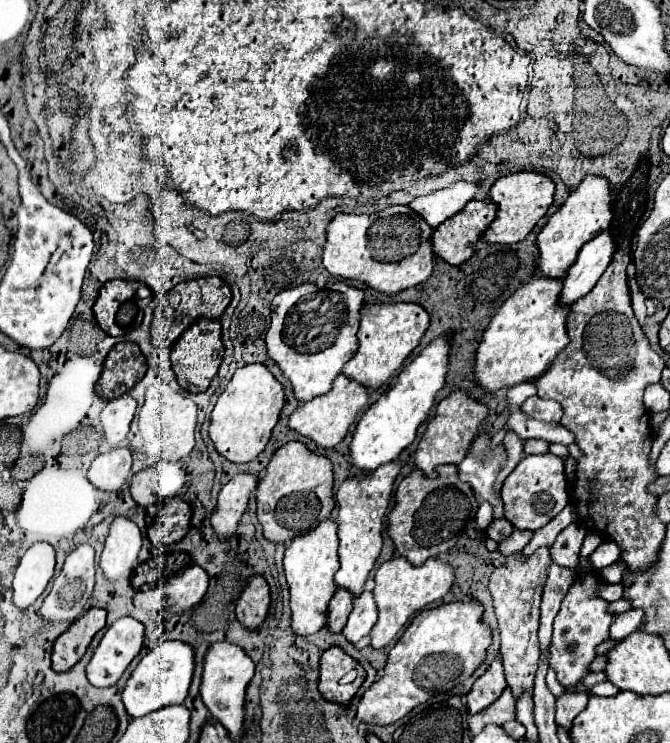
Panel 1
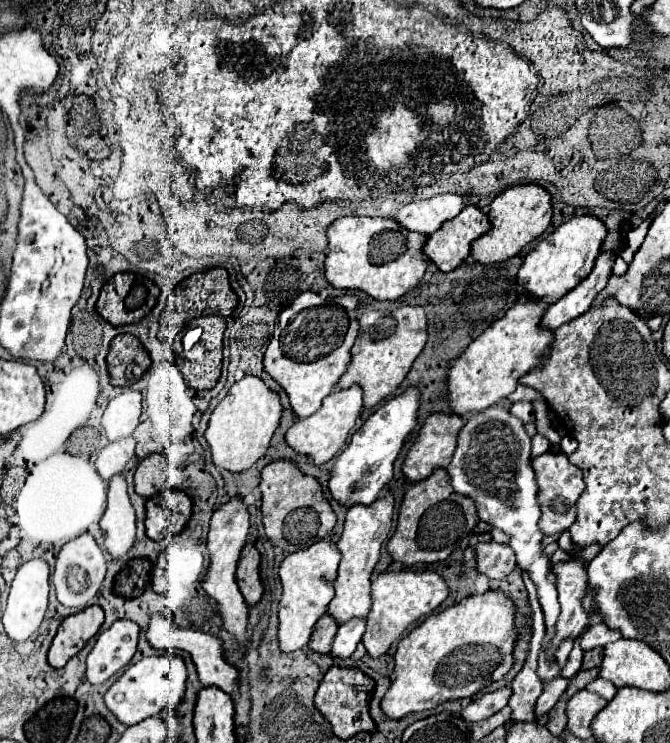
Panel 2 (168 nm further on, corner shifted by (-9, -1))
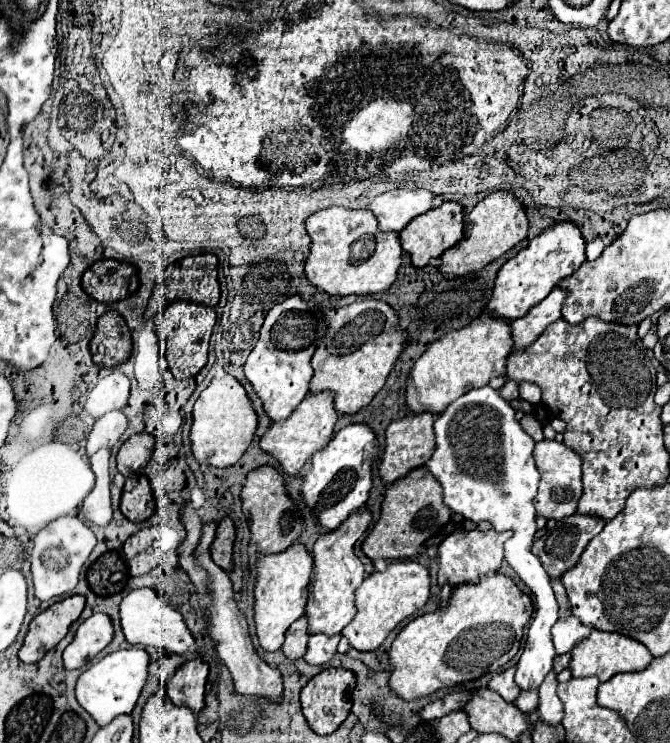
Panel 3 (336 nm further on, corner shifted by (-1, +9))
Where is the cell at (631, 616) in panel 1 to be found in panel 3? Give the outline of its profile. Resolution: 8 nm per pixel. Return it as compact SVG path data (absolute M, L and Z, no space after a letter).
M575 616L567 620L557 620L553 626L553 644L557 654L565 654L573 650L573 644L579 644L583 638L587 638L593 630L585 624L581 624Z

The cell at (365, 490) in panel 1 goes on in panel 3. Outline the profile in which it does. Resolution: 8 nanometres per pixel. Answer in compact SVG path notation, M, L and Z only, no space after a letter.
M359 508L343 528L335 528L331 536L319 536L313 546L313 576L309 582L309 602L307 602L307 618L309 618L309 632L323 632L327 636L339 634L355 616L355 588L363 582L363 564L355 556L355 542L367 532L373 520L373 512L369 508Z

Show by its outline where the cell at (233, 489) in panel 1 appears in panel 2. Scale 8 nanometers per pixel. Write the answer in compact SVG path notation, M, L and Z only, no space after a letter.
M235 498L227 504L223 504L219 510L213 512L211 528L207 536L207 550L209 550L209 566L201 578L201 588L207 592L209 598L215 600L217 612L223 620L223 630L227 630L239 648L247 648L247 616L249 608L245 604L245 598L241 596L239 588L235 586L235 562L239 560L239 550L243 550L243 542L247 542L249 532L249 512L247 506Z

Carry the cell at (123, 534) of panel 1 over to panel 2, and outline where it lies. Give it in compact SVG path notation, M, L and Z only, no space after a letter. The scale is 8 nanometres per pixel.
M123 472L109 480L107 510L99 520L103 530L103 544L113 558L123 558L135 542L135 510L127 496L127 482Z

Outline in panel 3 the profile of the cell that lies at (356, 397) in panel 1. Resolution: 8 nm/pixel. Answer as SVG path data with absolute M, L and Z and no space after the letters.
M315 392L309 394L299 408L283 422L275 422L269 432L261 438L261 448L273 454L287 474L299 474L305 462L319 452L319 448L327 446L333 438L333 426L337 422L339 412L335 410L335 394L333 392Z

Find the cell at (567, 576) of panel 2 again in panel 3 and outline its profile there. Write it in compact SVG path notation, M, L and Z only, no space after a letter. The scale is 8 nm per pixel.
M569 516L557 522L553 530L533 544L533 554L541 560L545 572L553 580L561 580L563 572L579 562L585 546L603 530L605 522L593 516Z

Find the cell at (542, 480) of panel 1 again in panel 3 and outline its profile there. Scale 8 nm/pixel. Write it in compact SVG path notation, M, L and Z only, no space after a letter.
M541 440L535 444L535 462L537 470L541 472L541 482L539 482L539 492L533 500L537 508L537 516L543 518L553 518L561 520L577 510L577 500L581 498L581 458L575 450L567 448L563 442L557 440Z

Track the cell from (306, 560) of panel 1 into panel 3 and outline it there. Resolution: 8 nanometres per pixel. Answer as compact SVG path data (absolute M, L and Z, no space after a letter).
M295 542L291 548L279 554L259 556L257 584L255 584L255 624L259 642L265 650L269 652L279 650L283 646L287 628L305 614L309 598L307 586L311 580L311 572L313 572L313 556L299 542Z

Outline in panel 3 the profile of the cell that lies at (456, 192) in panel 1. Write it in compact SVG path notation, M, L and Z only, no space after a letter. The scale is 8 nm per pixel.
M395 190L377 196L367 208L379 218L381 230L403 230L411 220L437 206L437 196L429 190Z

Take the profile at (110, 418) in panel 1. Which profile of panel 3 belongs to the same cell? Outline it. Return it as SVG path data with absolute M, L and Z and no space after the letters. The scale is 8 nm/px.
M111 372L109 376L101 378L97 386L89 392L85 402L85 410L99 418L111 410L123 410L129 400L129 378L121 372Z

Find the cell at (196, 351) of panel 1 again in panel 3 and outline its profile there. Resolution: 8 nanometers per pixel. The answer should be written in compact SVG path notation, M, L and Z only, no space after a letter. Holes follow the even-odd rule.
M175 302L157 316L155 330L163 342L163 356L169 362L169 370L177 380L197 376L201 368L207 364L207 348L213 326L215 326L215 310L193 302ZM177 324L181 324L179 330L175 328Z

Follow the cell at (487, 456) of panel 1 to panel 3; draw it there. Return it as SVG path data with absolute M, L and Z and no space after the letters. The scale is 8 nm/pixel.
M491 386L469 390L457 398L437 418L433 428L437 448L425 468L443 484L443 502L453 512L473 522L489 520L493 530L513 534L505 542L505 560L535 596L535 616L517 664L515 682L521 690L539 688L547 672L551 672L553 658L557 656L551 640L551 628L557 622L557 600L547 572L543 570L539 558L531 552L537 532L533 498L537 496L539 486L539 470L533 460L535 442L515 420L511 404Z

